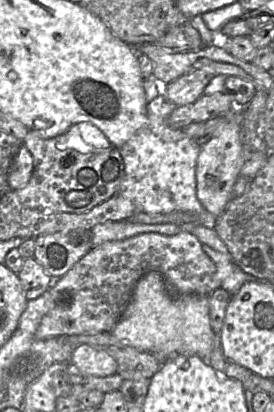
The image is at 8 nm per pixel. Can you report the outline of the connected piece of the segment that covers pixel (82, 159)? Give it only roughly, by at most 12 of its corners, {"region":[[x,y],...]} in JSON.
{"region":[[77,124],[29,131],[34,167],[16,190],[44,212],[85,213],[119,192],[120,149]]}

